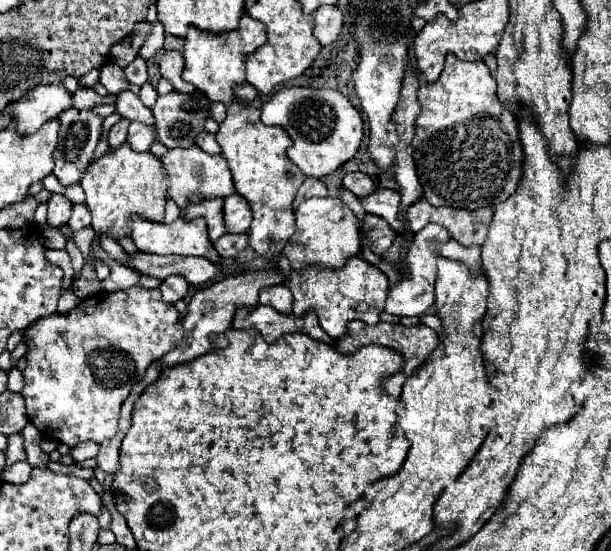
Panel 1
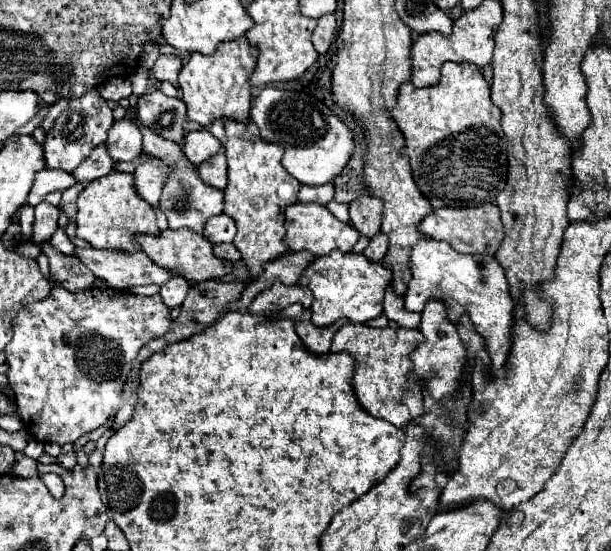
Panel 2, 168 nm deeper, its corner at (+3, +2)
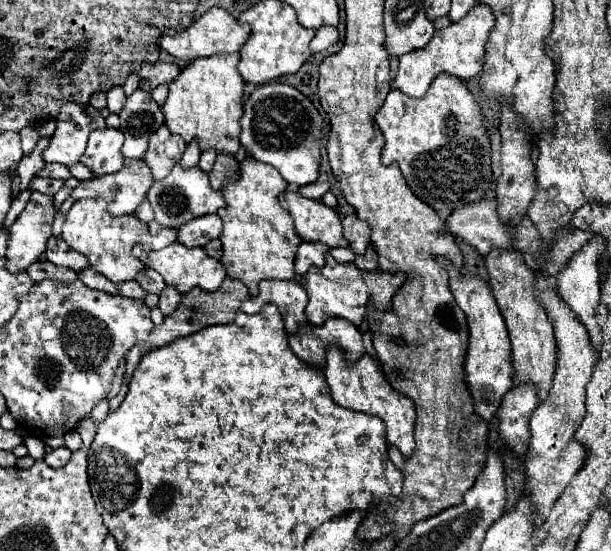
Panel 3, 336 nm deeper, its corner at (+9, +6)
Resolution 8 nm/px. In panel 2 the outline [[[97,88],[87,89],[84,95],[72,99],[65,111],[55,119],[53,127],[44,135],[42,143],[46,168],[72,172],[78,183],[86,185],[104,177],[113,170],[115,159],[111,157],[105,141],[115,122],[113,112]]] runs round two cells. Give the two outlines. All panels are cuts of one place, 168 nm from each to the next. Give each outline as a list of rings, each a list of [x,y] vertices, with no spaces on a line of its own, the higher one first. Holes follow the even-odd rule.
[[[97,88],[87,89],[84,95],[72,99],[65,111],[55,119],[53,127],[44,135],[42,143],[46,168],[74,172],[95,147],[104,143],[115,122],[113,112]]]
[[[105,141],[95,147],[95,150],[87,157],[87,160],[83,161],[72,174],[76,177],[78,183],[86,185],[94,179],[99,179],[99,177],[104,177],[114,171],[113,165],[115,165],[115,162]]]

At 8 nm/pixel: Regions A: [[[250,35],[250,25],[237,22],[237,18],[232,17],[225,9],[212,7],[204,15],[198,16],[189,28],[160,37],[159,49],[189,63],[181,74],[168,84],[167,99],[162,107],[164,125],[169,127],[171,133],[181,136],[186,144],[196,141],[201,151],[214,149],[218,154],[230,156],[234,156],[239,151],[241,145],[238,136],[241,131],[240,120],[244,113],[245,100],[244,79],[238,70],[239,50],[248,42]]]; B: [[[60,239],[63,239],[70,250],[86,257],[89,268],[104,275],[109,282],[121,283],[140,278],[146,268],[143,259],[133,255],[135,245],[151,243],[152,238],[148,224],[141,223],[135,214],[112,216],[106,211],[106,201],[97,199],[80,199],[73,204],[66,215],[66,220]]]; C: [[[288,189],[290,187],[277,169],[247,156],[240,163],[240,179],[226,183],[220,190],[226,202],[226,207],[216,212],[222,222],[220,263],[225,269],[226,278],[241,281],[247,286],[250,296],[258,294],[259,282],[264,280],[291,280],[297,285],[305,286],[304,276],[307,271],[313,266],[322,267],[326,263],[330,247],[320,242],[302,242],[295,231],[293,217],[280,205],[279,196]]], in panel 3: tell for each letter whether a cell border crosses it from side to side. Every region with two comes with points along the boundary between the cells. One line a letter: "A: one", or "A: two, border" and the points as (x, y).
A: two, border (238, 52), (224, 52), (213, 54), (209, 57), (199, 57), (189, 63)
B: one
C: two, border (301, 241), (296, 250), (293, 269), (303, 276)

